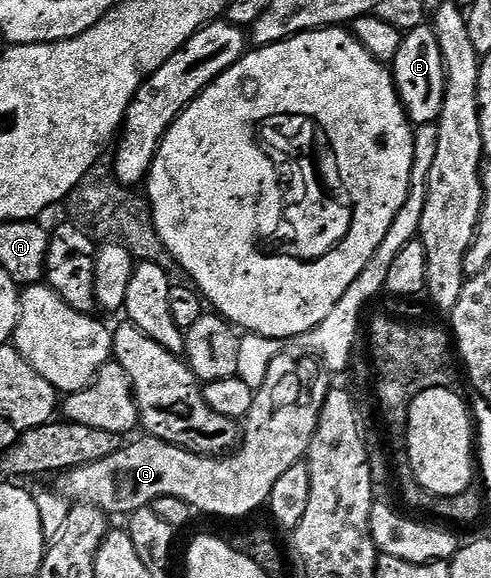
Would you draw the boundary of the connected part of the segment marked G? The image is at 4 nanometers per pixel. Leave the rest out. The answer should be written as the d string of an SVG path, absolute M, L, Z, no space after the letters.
M282 353L275 357L275 361L271 361L267 377L263 377L263 385L254 394L251 413L247 413L243 420L243 438L232 453L220 457L196 455L194 451L176 447L162 439L144 437L135 440L130 447L129 444L122 446L121 450L103 461L95 461L68 472L64 476L64 494L78 504L98 507L110 517L128 517L150 506L159 497L179 497L198 512L206 511L221 519L241 519L260 507L262 510L269 502L271 489L275 489L275 481L279 481L279 477L283 477L291 465L302 462L308 456L325 398L331 389L326 368L316 358L304 358L296 359L293 355Z

